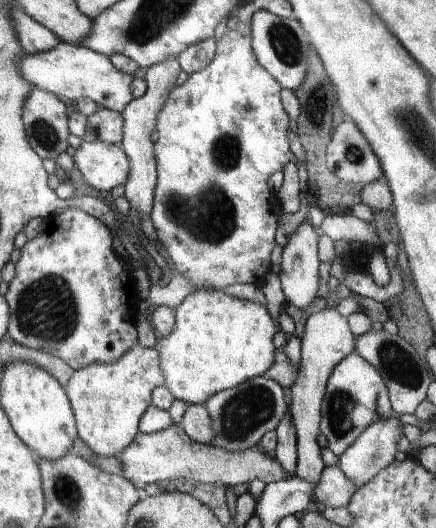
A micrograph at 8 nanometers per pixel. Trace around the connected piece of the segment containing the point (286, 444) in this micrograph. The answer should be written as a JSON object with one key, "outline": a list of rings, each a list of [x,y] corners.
{"outline":[[[290,408],[282,417],[282,421],[278,423],[275,431],[277,432],[277,444],[274,450],[276,461],[282,465],[286,475],[294,477],[296,476],[296,465],[298,465],[296,451],[298,443],[296,443],[296,431],[294,431],[294,425],[290,419]]]}

